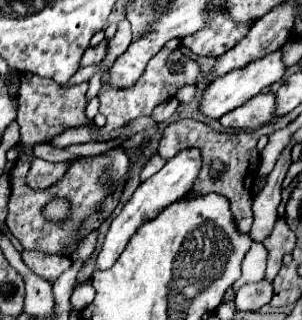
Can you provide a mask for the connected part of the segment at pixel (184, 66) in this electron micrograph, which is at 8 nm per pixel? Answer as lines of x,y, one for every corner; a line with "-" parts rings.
168,41
168,45
164,45
146,65
144,73
140,75
140,81
136,81
136,85
132,85
132,89
112,89
112,85
108,85
108,73
102,73
102,87
100,87
100,113
106,115
106,125
104,127
94,127
86,125
86,127
78,127
78,129
68,129
66,133
58,135
52,145
58,147
66,147
72,143
88,143
94,141
94,135
110,135
118,129
122,129
128,121
142,117
142,115
150,115
154,111
154,107
158,107
164,101
174,99
174,95
184,87
184,85
194,85
198,81
198,77
202,75
202,67
198,61
194,61
190,55
186,55
180,47
180,41

